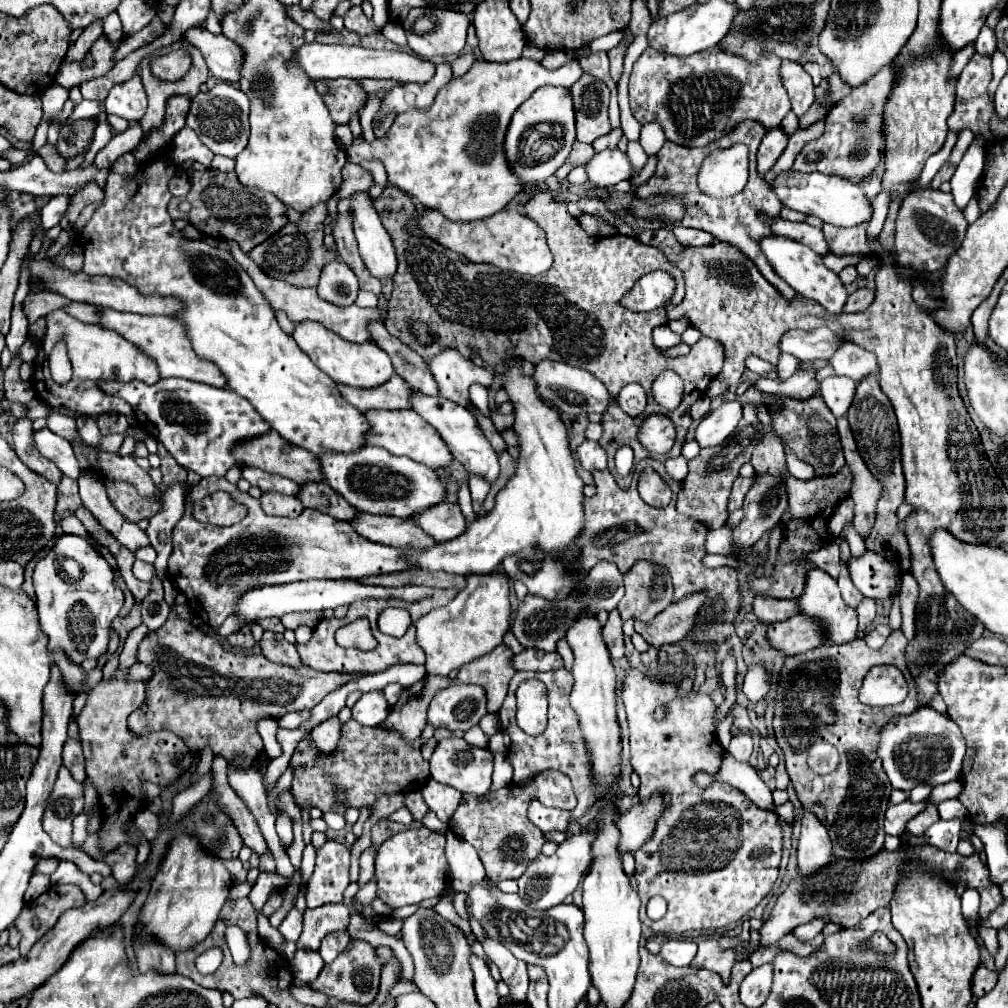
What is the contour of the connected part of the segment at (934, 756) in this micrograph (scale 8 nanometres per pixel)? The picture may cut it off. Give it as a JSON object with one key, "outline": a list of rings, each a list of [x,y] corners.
{"outline":[[[920,706],[912,714],[890,720],[878,738],[878,756],[894,788],[910,792],[918,784],[938,786],[960,776],[962,758],[966,752],[964,736],[958,724],[934,710],[932,706]]]}

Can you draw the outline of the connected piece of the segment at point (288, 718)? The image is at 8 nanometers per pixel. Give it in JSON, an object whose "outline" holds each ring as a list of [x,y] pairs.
{"outline":[[[300,710],[300,712],[288,712],[286,716],[282,716],[280,720],[278,720],[278,726],[280,728],[288,728],[288,730],[294,730],[294,728],[298,728],[300,724],[304,724],[304,722],[308,722],[310,720],[310,710]]]}

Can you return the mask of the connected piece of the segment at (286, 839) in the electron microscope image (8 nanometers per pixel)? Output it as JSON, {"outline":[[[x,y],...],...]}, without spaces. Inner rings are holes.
{"outline":[[[284,810],[278,812],[276,832],[278,832],[282,844],[284,844],[284,846],[290,846],[290,842],[292,842],[292,820],[290,820],[290,816],[288,816]]]}

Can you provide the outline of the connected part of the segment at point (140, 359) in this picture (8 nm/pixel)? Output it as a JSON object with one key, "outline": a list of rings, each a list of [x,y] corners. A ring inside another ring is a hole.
{"outline":[[[56,310],[56,312],[50,312],[46,316],[46,324],[48,324],[48,330],[46,330],[46,336],[44,336],[44,342],[38,350],[38,356],[34,358],[34,378],[30,380],[34,390],[36,390],[36,396],[52,406],[52,408],[68,408],[70,412],[80,412],[84,416],[92,416],[92,414],[104,414],[104,412],[116,412],[116,414],[128,414],[132,408],[128,406],[128,402],[120,400],[120,398],[114,398],[106,392],[102,392],[96,382],[100,380],[120,380],[120,382],[130,382],[134,378],[138,380],[144,380],[148,384],[154,384],[160,380],[160,374],[156,370],[156,364],[146,356],[142,354],[140,350],[136,350],[136,346],[132,346],[130,342],[126,342],[124,338],[120,338],[116,332],[112,330],[104,330],[100,328],[98,324],[84,324],[84,322],[78,322],[76,318],[68,316],[64,310]],[[58,342],[64,342],[66,344],[66,350],[68,350],[68,358],[72,362],[72,368],[74,368],[74,374],[72,374],[72,380],[64,386],[60,384],[54,384],[54,380],[50,378],[50,372],[48,376],[44,376],[44,372],[48,370],[48,356],[50,356],[50,350],[58,344]]]}

